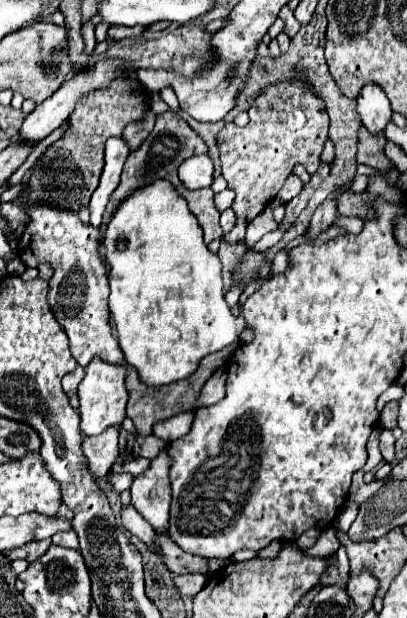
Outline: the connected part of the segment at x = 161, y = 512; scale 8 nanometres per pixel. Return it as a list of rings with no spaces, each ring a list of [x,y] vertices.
[[[167,448],[159,452],[149,464],[149,470],[139,474],[131,484],[131,502],[135,510],[149,520],[157,534],[165,534],[169,528],[169,502],[171,502],[171,484],[169,484],[169,466],[171,458]]]

